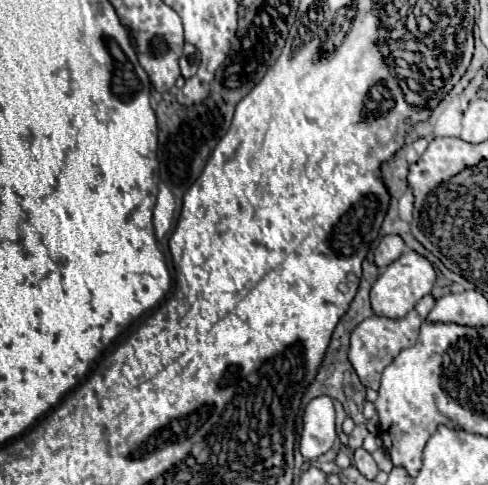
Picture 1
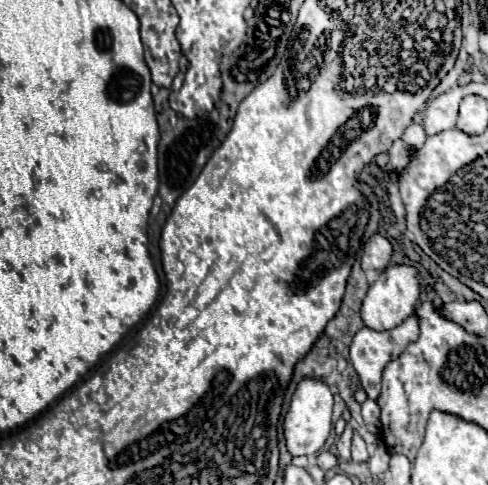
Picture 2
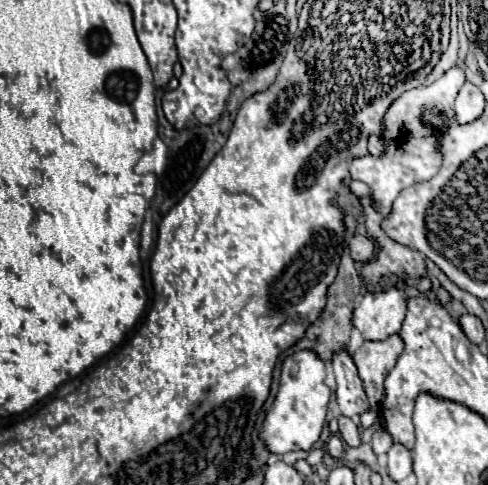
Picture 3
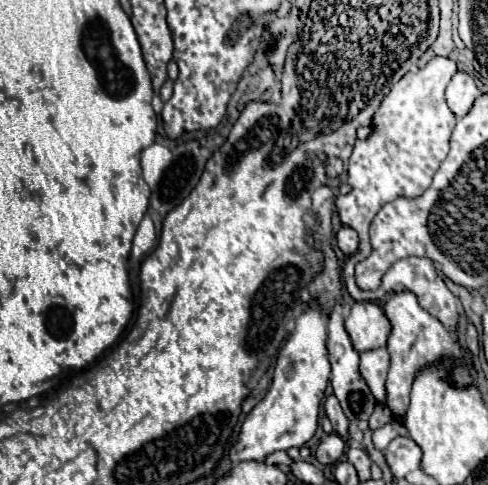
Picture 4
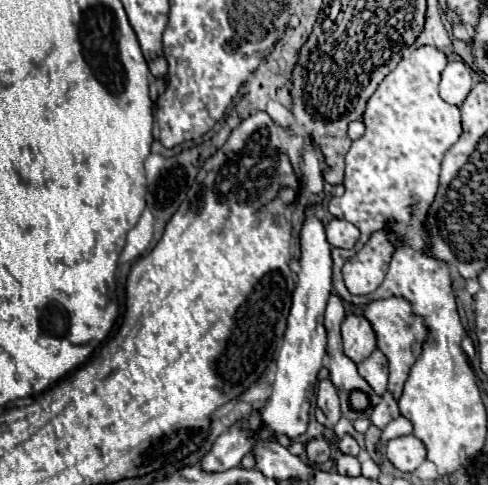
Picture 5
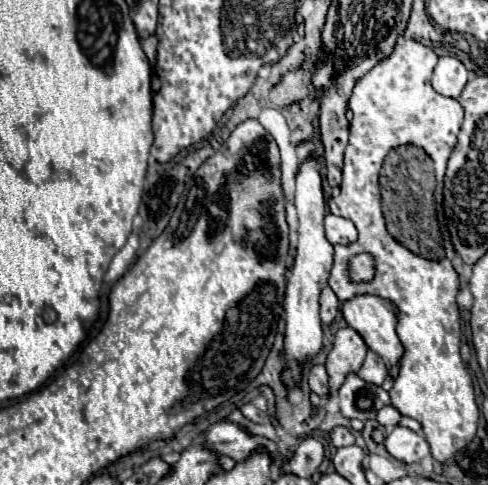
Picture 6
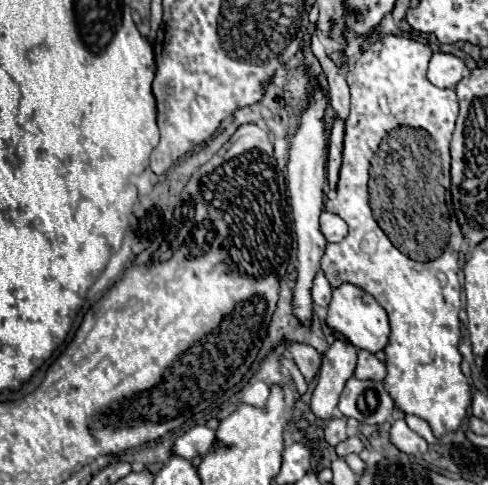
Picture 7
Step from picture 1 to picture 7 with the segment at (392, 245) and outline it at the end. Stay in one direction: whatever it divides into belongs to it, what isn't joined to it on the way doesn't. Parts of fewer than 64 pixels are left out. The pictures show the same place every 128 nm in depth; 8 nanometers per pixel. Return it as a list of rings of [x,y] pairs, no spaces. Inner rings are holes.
[[[326,210],[320,216],[320,228],[328,242],[342,242],[348,236],[348,224],[340,216]]]

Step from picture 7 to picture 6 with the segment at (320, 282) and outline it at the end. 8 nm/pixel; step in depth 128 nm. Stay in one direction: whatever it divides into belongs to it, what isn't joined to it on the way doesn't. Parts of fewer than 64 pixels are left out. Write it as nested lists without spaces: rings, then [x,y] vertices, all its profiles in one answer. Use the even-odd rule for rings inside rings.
[[[326,286],[322,290],[322,294],[320,294],[320,318],[322,318],[322,324],[330,326],[338,312],[340,312],[340,300],[332,292],[332,288]]]

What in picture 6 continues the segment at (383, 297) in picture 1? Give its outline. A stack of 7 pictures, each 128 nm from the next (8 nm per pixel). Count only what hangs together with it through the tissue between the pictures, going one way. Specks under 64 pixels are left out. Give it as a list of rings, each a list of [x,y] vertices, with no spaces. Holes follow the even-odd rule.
[[[344,326],[334,334],[334,348],[330,350],[326,362],[326,370],[330,376],[330,394],[340,388],[346,374],[360,370],[366,352],[368,346],[354,328]]]

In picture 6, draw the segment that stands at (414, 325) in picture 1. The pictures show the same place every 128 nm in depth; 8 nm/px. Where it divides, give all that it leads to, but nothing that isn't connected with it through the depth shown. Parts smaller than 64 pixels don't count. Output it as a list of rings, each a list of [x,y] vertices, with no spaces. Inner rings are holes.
[[[368,350],[368,356],[366,356],[362,368],[358,370],[358,376],[360,376],[362,380],[370,382],[370,384],[382,386],[384,380],[386,380],[386,376],[388,376],[388,370],[386,370],[382,358],[376,356],[372,350]]]

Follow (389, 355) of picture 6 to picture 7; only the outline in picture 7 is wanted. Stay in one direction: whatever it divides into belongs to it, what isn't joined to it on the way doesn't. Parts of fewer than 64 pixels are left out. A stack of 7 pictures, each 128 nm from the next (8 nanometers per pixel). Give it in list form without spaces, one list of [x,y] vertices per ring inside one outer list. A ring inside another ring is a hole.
[[[342,284],[340,288],[332,290],[332,302],[328,306],[326,322],[336,332],[344,334],[344,338],[350,340],[360,350],[380,352],[388,346],[388,332],[390,332],[388,314],[384,312],[384,308],[380,308],[380,304],[376,304],[372,296],[368,296],[368,292],[364,292],[354,284]]]

